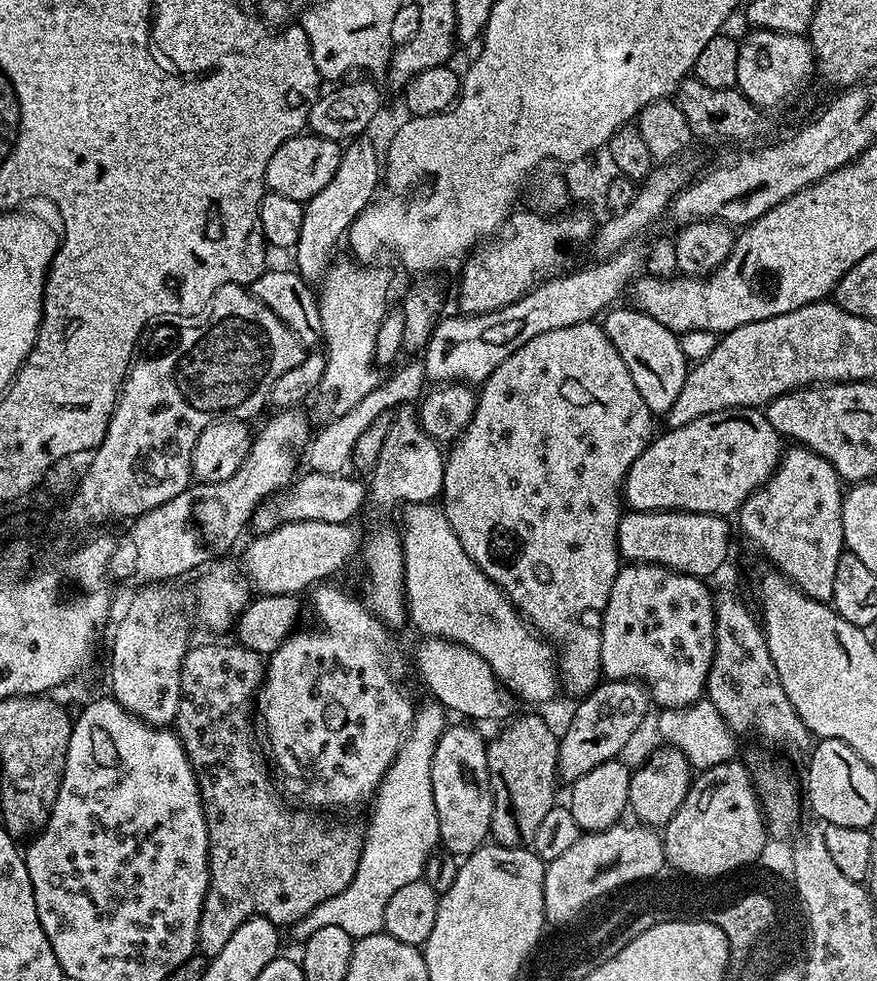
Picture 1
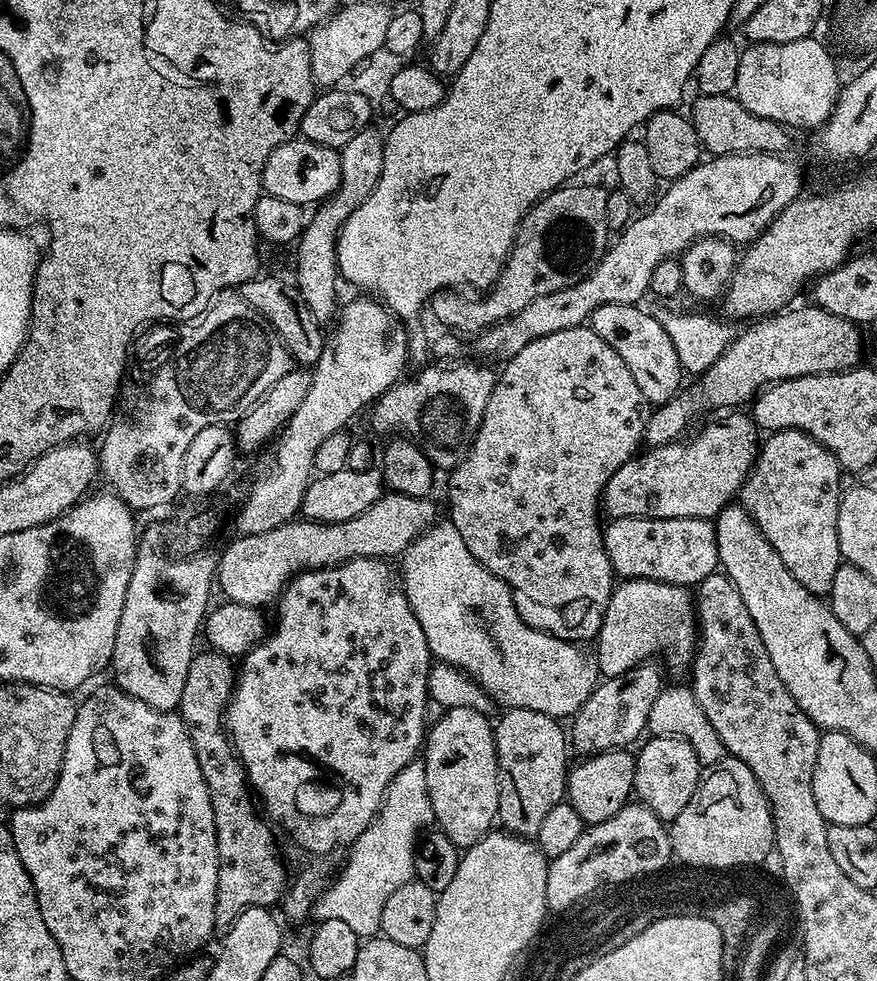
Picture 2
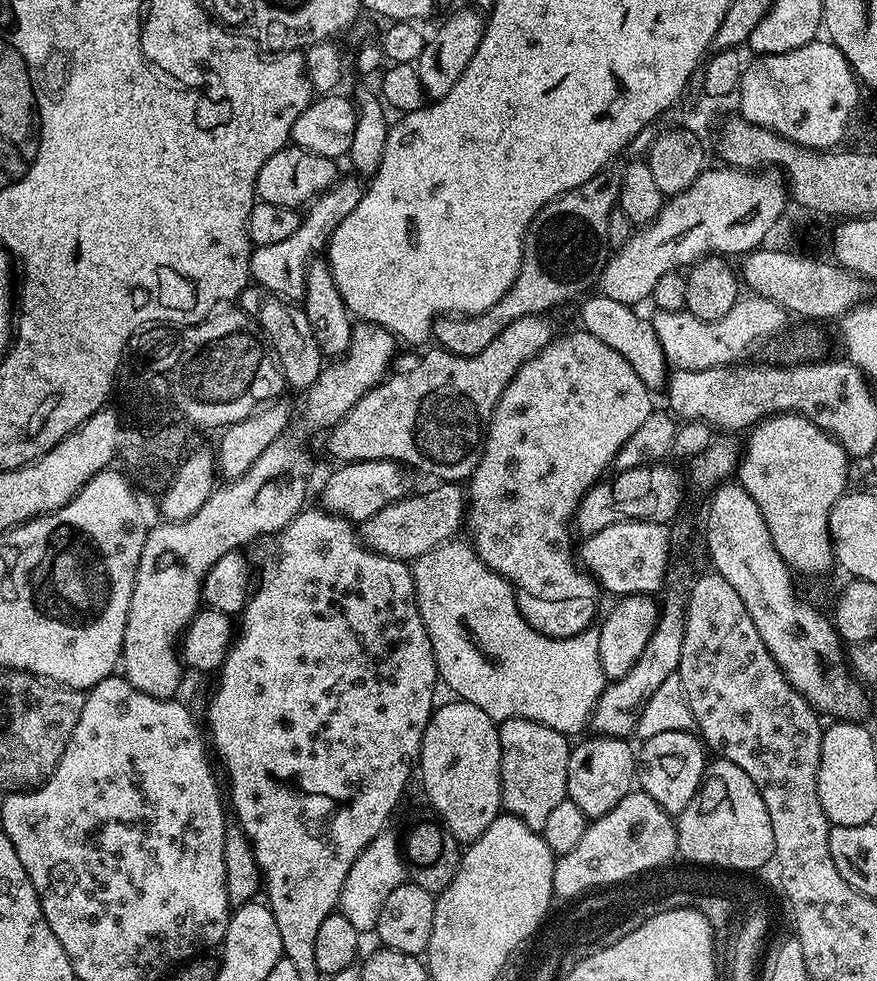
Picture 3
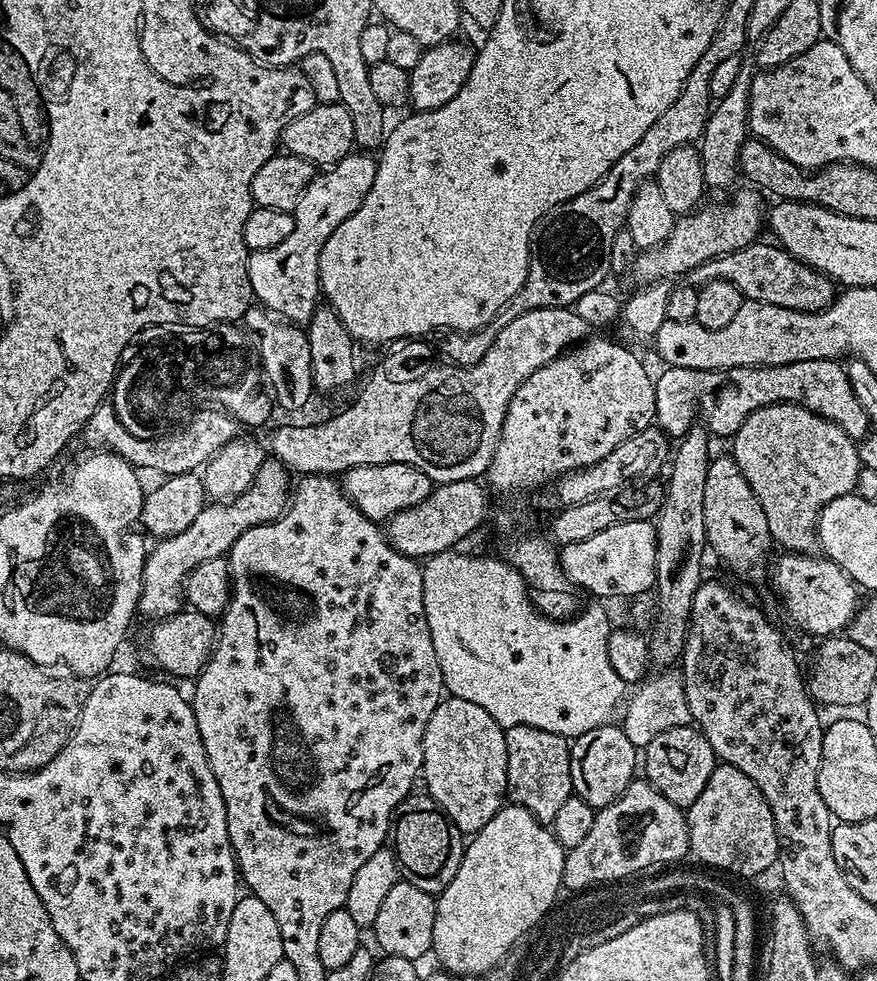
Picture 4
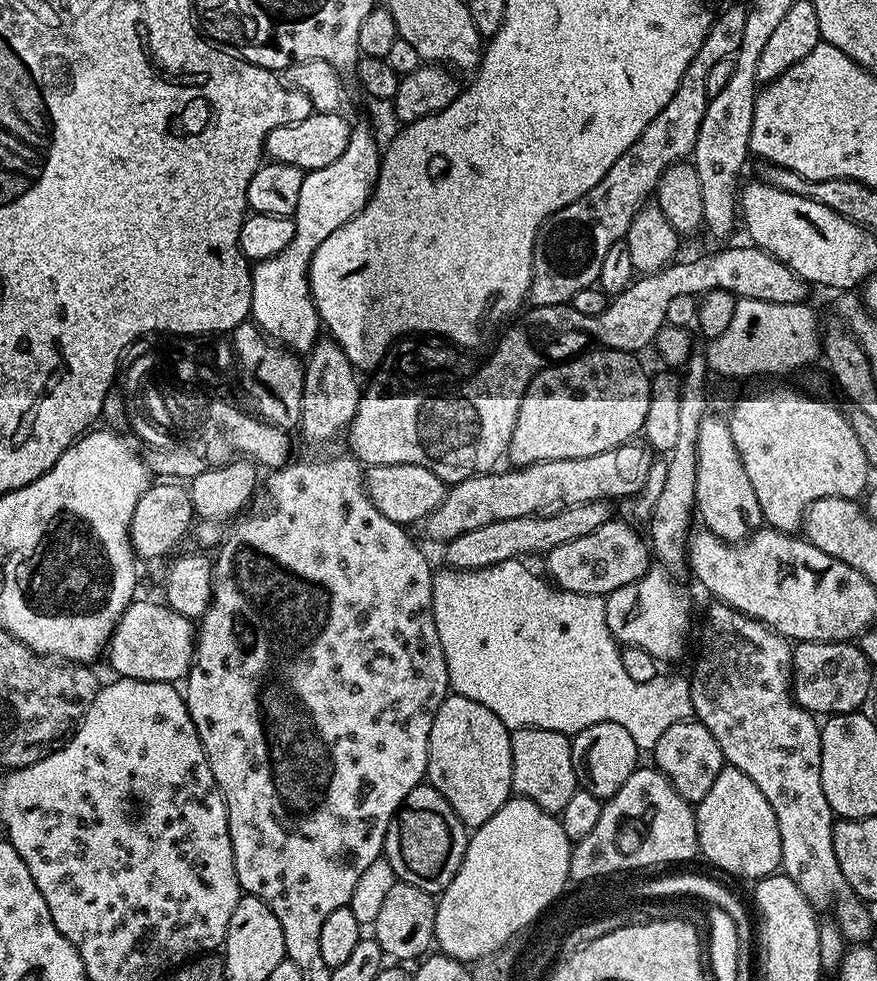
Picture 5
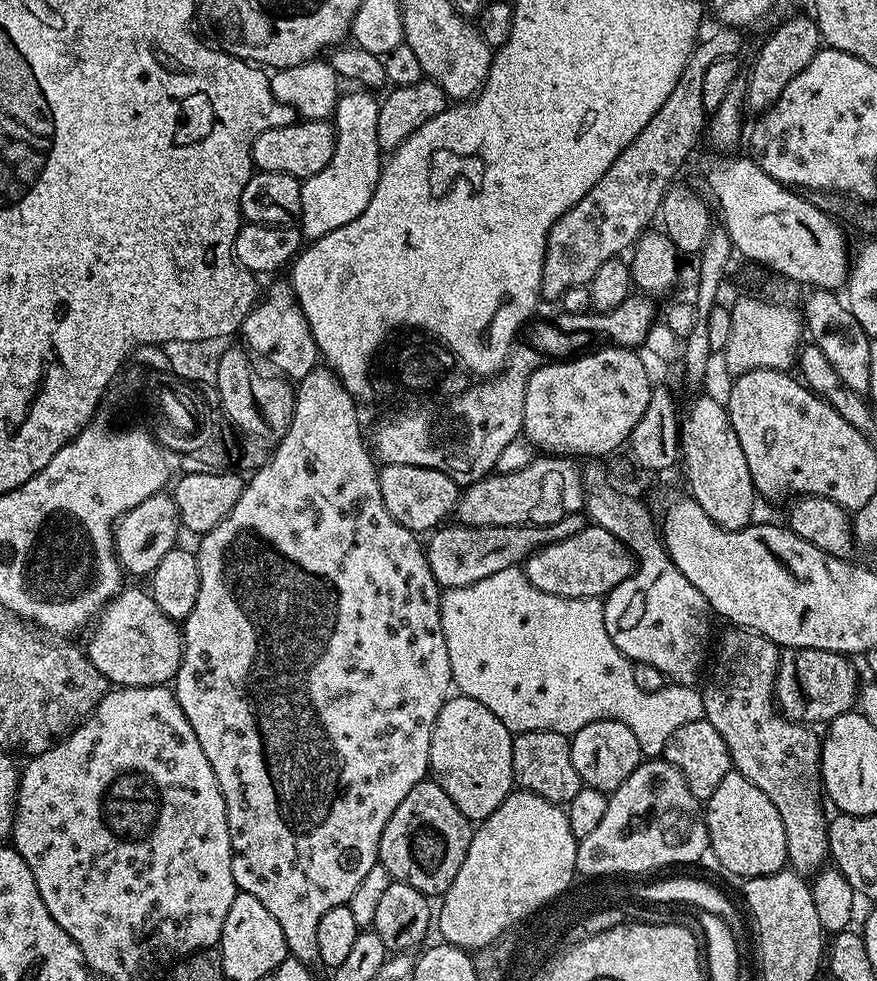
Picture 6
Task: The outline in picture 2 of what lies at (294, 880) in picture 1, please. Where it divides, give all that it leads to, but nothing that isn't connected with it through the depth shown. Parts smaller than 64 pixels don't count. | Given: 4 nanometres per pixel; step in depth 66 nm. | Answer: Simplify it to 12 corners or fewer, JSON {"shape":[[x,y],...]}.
{"shape":[[192,657],[178,711],[214,806],[216,926],[290,872],[226,731],[237,669]]}

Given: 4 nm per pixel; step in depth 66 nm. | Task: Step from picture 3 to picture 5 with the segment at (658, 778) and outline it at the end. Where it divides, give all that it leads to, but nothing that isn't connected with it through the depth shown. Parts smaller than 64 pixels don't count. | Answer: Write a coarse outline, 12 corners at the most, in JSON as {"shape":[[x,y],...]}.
{"shape":[[695,718],[650,749],[655,767],[689,802],[706,798],[726,766]]}

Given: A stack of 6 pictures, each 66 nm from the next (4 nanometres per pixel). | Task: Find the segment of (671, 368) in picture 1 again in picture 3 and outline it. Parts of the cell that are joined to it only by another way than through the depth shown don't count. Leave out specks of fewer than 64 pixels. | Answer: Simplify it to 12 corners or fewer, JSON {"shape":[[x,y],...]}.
{"shape":[[603,294],[580,308],[583,331],[618,350],[649,390],[670,369],[651,319]]}

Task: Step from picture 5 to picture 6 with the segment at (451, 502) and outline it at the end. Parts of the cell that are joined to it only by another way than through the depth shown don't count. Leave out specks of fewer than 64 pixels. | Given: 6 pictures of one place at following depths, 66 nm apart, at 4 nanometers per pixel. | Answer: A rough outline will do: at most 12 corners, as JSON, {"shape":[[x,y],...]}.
{"shape":[[544,454],[461,491],[466,526],[541,525],[585,507],[580,468]]}

